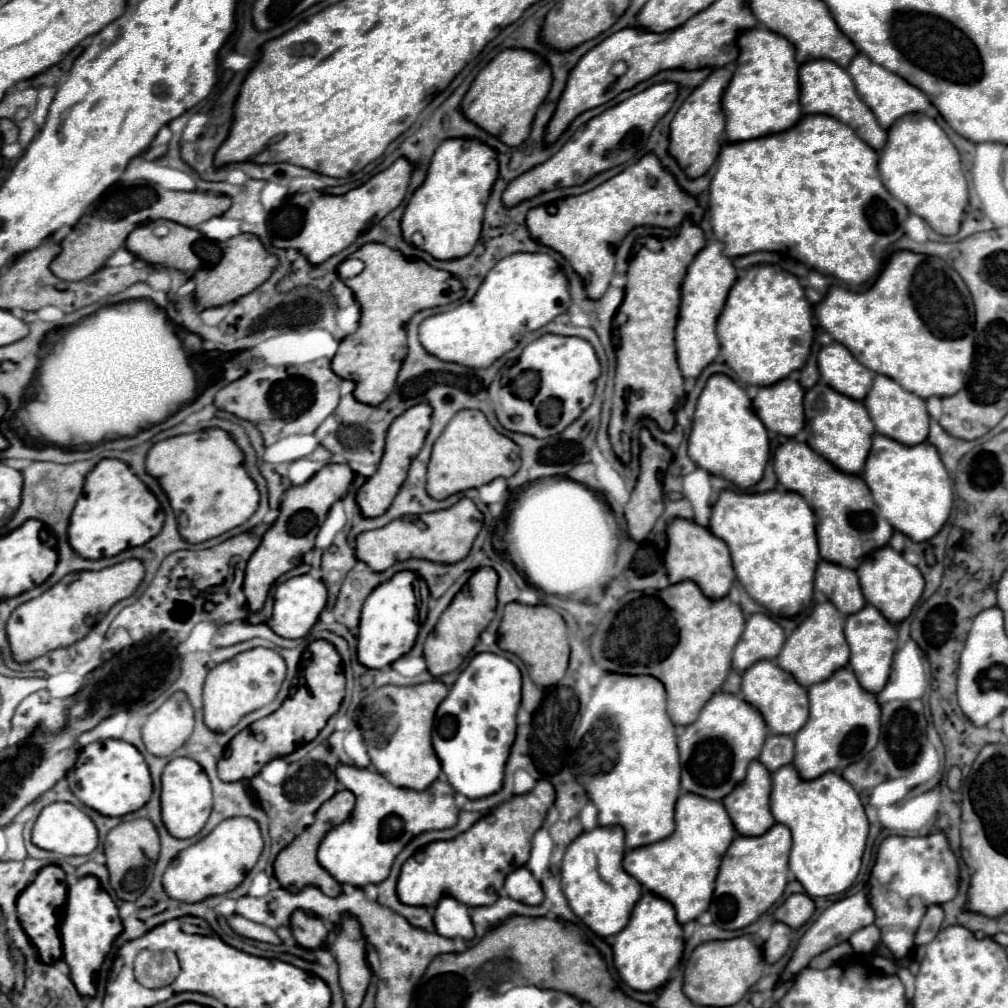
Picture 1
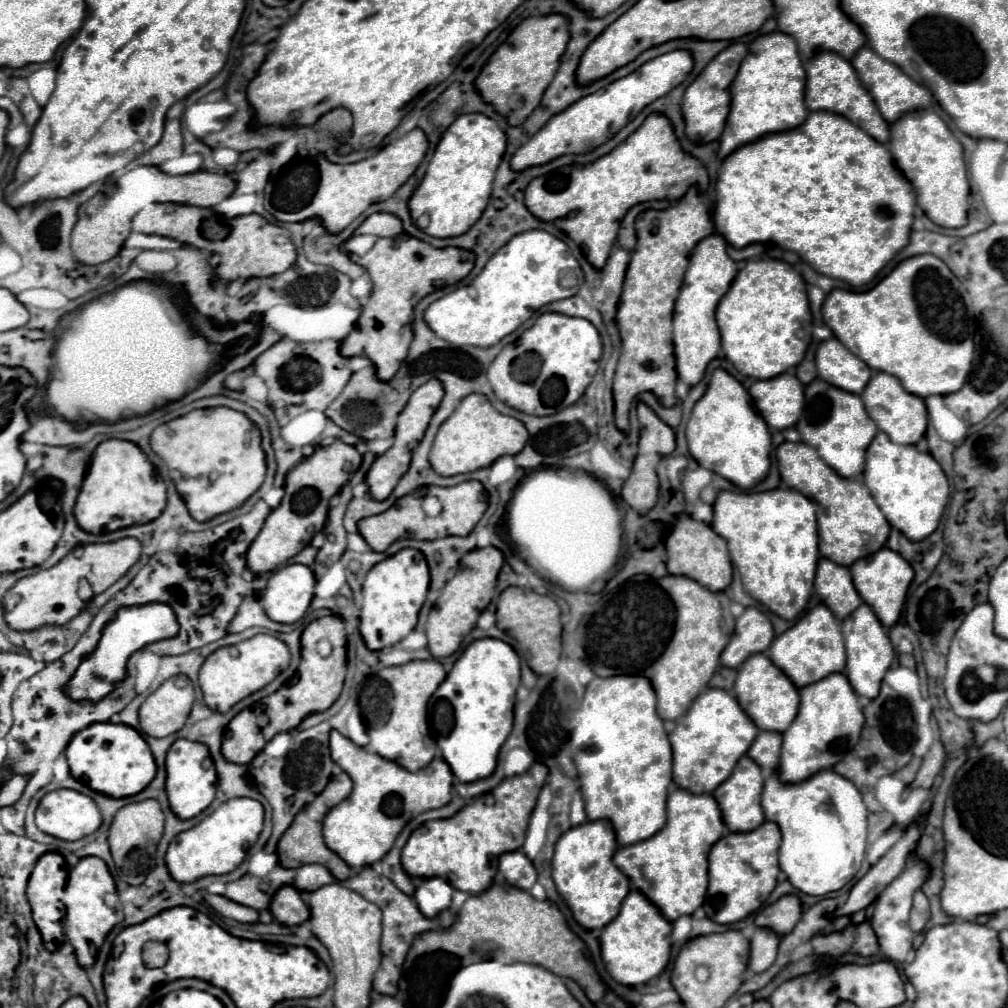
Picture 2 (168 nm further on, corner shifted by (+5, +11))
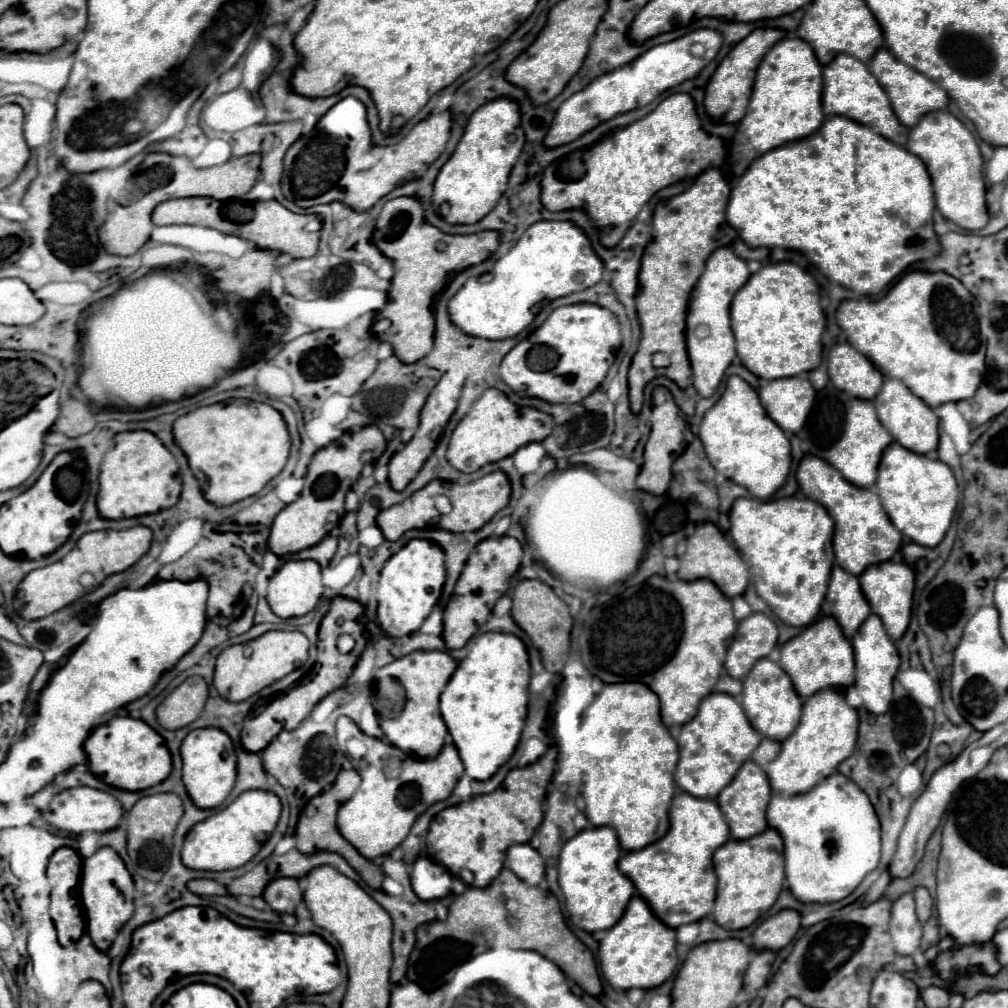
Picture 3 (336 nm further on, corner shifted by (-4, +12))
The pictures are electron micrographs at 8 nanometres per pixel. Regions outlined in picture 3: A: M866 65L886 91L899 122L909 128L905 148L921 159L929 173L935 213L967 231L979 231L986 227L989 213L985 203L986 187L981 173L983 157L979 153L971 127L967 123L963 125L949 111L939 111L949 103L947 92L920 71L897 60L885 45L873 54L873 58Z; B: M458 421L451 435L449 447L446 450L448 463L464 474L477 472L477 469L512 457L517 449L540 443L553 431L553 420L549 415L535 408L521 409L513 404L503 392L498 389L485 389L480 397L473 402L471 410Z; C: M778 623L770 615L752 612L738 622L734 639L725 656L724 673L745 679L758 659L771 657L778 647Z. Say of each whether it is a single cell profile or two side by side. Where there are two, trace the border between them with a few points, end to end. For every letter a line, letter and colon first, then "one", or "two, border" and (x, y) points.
A: two, border (938, 111), (930, 110), (909, 128)
B: one
C: one

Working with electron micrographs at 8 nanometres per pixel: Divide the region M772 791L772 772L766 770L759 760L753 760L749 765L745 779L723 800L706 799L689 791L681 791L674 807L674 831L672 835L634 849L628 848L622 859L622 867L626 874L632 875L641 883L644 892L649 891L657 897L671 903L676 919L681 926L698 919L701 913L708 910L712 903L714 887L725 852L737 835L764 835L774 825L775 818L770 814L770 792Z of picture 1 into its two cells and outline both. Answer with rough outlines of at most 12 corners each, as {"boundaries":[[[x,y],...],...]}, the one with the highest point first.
{"boundaries":[[[753,760],[722,800],[737,835],[764,835],[772,772]],[[677,799],[622,867],[682,926],[708,910],[737,834],[722,800]]]}

